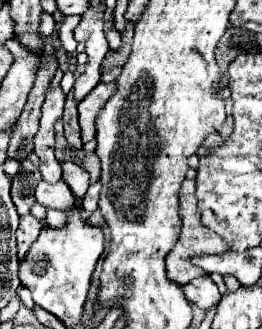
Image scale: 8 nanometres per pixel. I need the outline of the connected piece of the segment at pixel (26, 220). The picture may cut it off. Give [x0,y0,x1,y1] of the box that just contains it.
[17,214,43,258]

